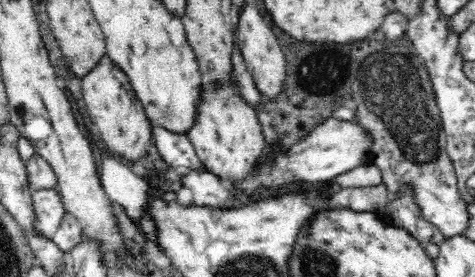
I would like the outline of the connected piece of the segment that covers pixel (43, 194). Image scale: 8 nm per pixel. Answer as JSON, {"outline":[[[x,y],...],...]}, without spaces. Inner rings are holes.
{"outline":[[[54,187],[32,191],[31,194],[32,202],[34,202],[34,214],[37,217],[34,220],[33,229],[46,239],[53,239],[66,213],[63,201]]]}

